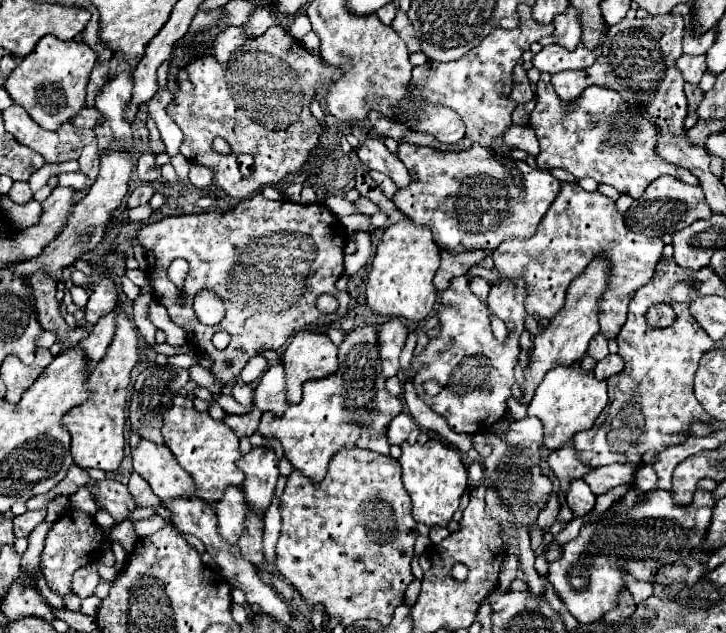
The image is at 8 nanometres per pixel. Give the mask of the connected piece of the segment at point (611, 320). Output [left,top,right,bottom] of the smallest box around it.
[491,182,665,338]

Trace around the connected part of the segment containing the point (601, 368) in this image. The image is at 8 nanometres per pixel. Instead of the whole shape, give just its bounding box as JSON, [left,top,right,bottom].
[593,354,623,378]

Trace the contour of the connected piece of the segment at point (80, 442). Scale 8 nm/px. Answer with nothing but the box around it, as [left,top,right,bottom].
[63,310,137,472]

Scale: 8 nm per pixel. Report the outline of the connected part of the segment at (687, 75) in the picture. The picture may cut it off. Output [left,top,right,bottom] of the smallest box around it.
[677,54,707,84]

